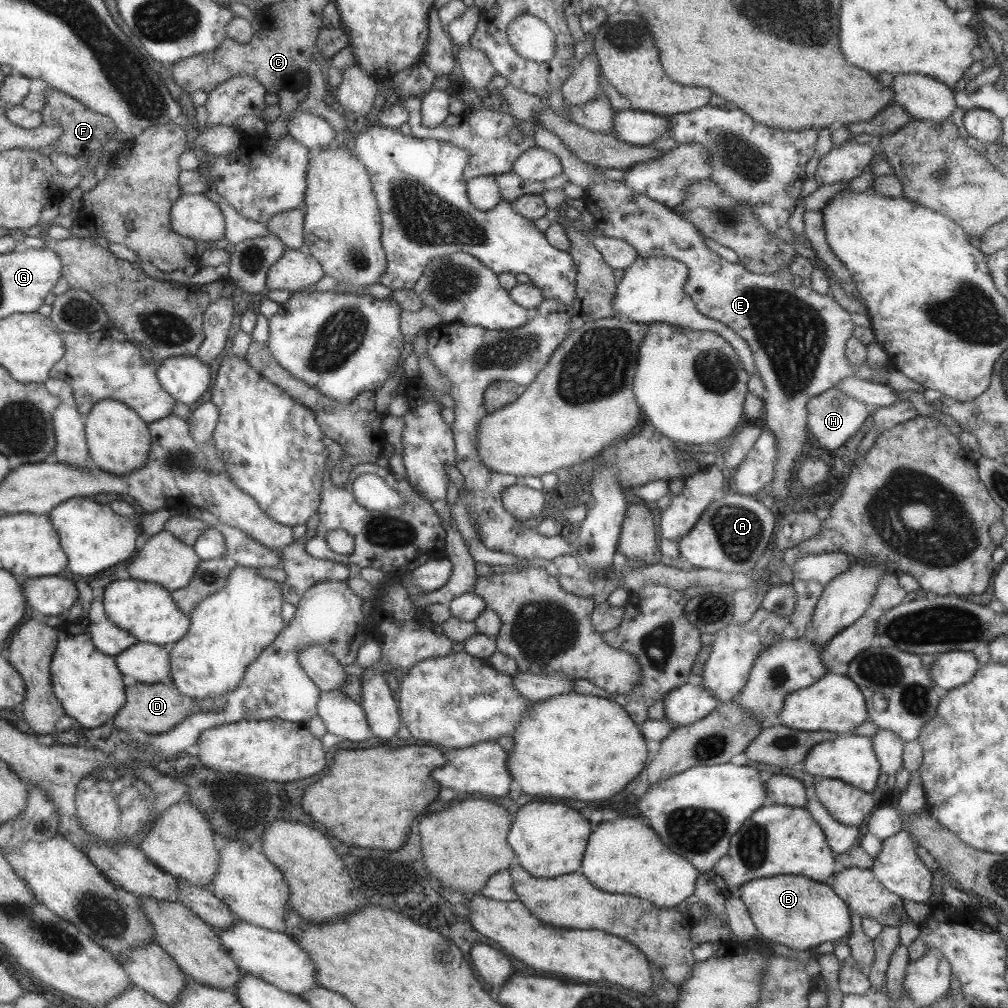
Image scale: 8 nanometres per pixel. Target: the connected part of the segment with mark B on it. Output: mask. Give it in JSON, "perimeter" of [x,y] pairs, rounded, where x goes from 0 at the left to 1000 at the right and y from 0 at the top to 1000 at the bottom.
{"perimeter":[[[777,868],[742,873],[732,881],[733,891],[745,910],[753,928],[789,942],[802,942],[815,935],[840,931],[844,926],[842,903],[828,884],[797,868]]]}

